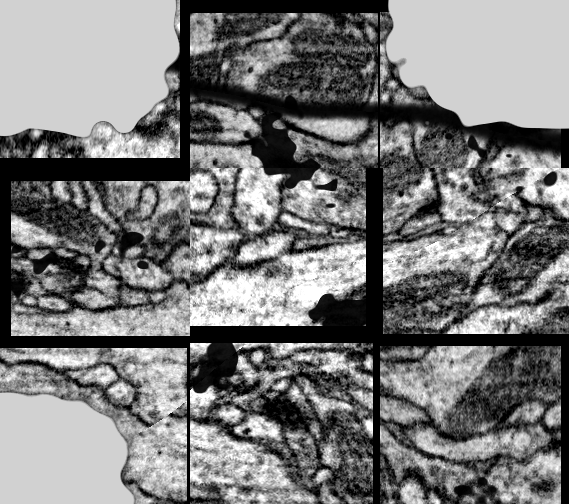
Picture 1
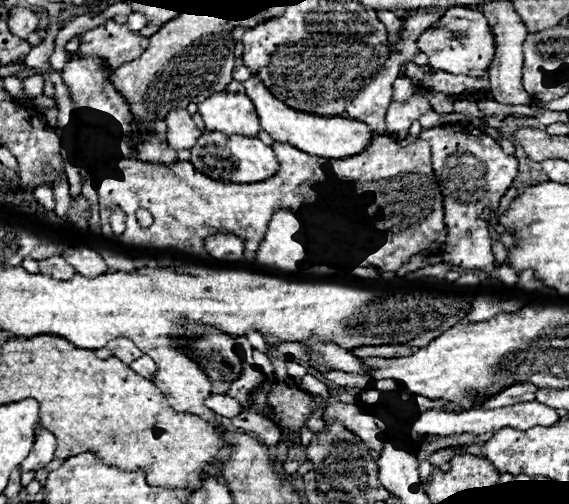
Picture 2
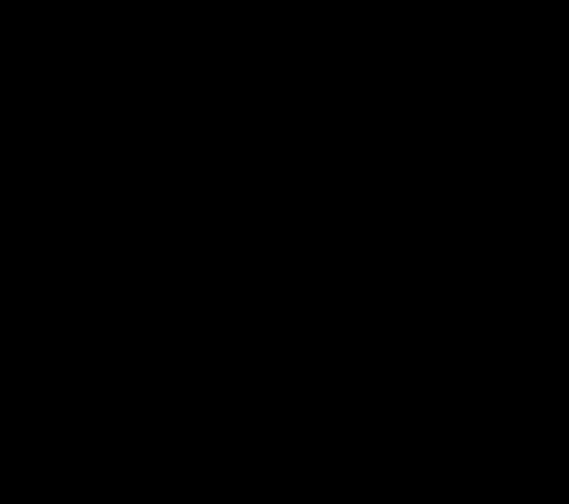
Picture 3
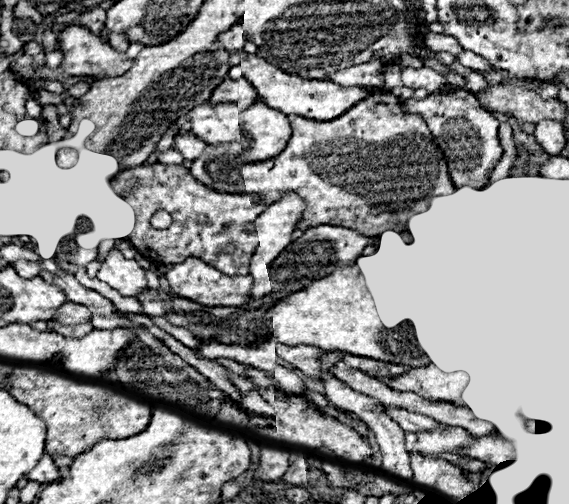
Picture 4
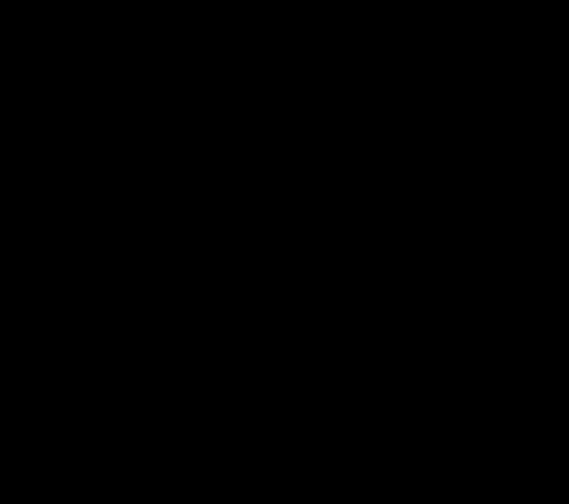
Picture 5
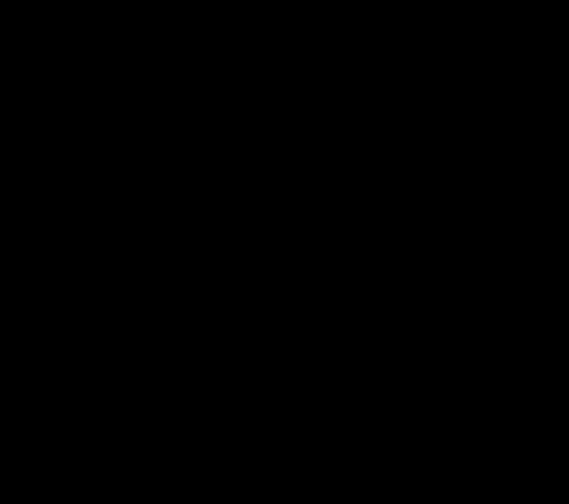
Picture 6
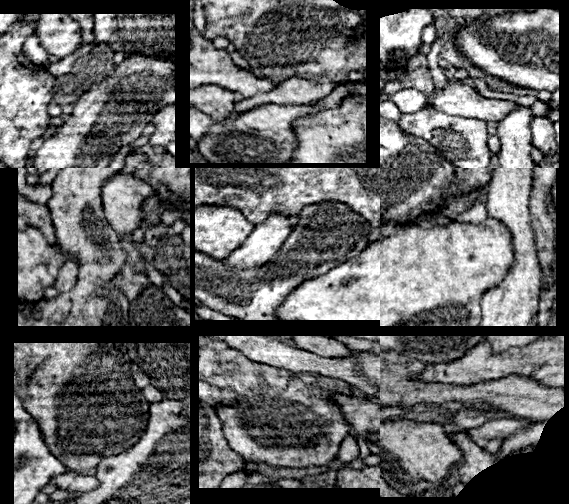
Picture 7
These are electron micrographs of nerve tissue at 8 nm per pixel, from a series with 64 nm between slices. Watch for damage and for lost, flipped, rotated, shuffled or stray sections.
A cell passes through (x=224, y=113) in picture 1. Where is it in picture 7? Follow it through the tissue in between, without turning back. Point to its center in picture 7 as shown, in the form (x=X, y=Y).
(x=257, y=143)

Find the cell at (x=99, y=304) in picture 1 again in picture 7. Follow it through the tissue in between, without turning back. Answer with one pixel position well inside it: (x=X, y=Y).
(x=67, y=277)

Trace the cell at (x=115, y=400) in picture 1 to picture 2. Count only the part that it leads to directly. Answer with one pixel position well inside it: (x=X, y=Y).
(x=145, y=367)

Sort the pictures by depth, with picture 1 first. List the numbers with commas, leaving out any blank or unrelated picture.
1, 2, 4, 7

